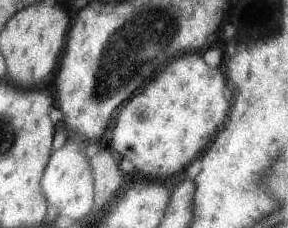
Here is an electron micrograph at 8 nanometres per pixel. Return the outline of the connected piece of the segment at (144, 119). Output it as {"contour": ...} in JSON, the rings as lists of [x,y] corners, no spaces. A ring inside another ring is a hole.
{"contour":[[[186,54],[170,62],[118,110],[108,142],[123,159],[132,162],[138,178],[165,180],[202,156],[224,124],[228,110],[230,98],[226,96],[224,74],[210,68],[202,56]]]}

